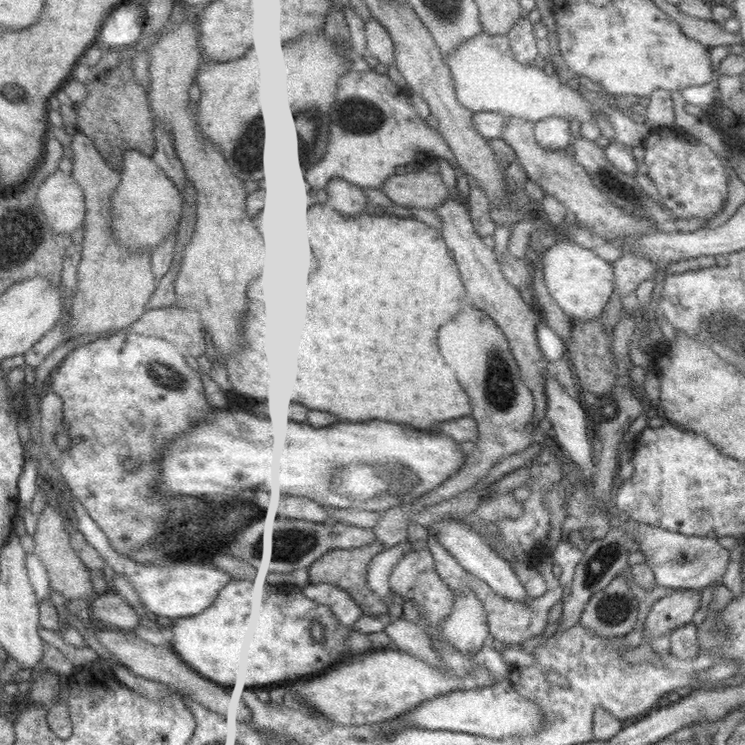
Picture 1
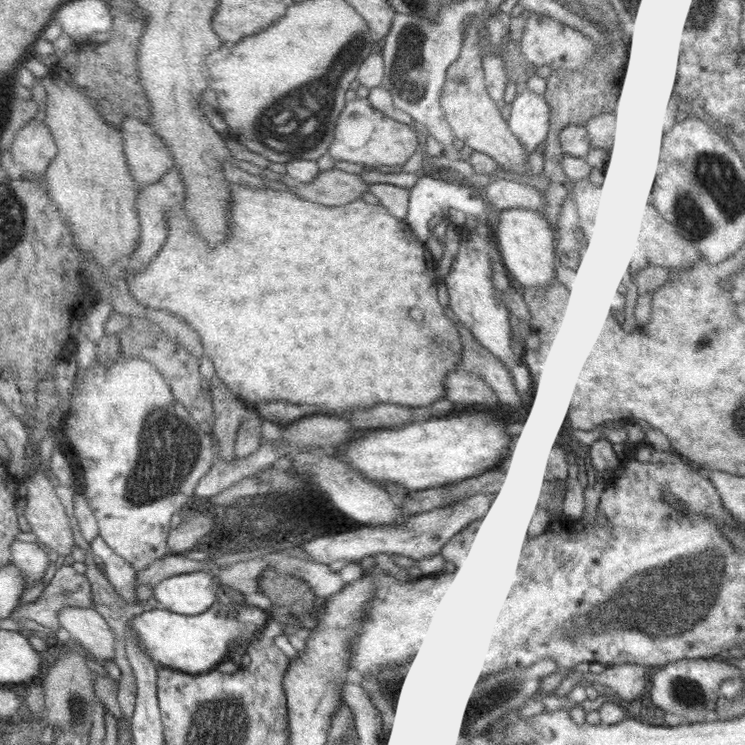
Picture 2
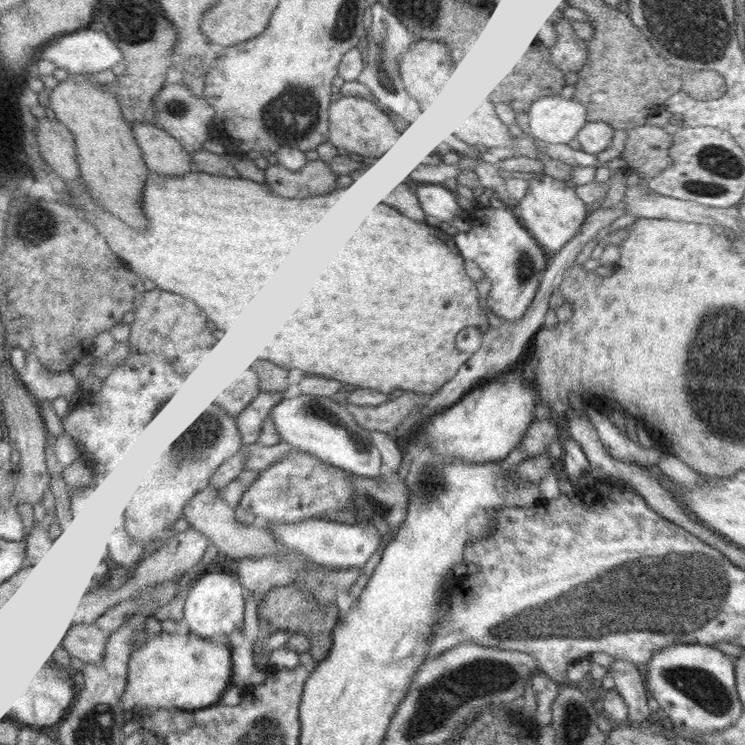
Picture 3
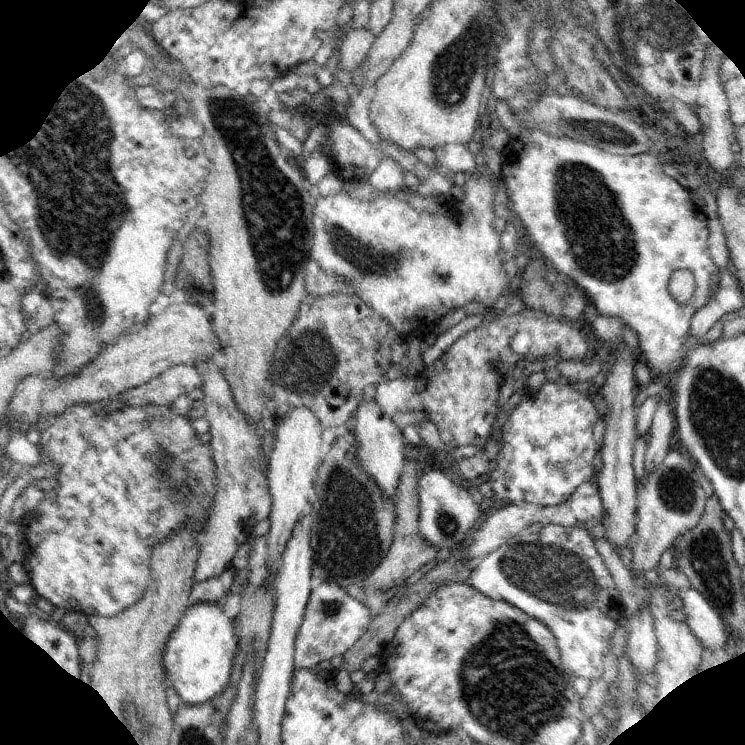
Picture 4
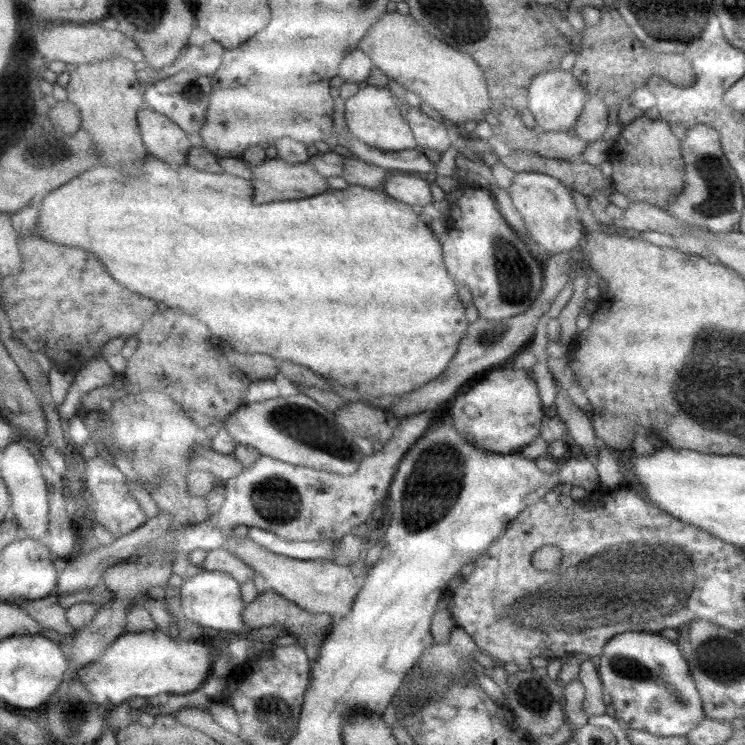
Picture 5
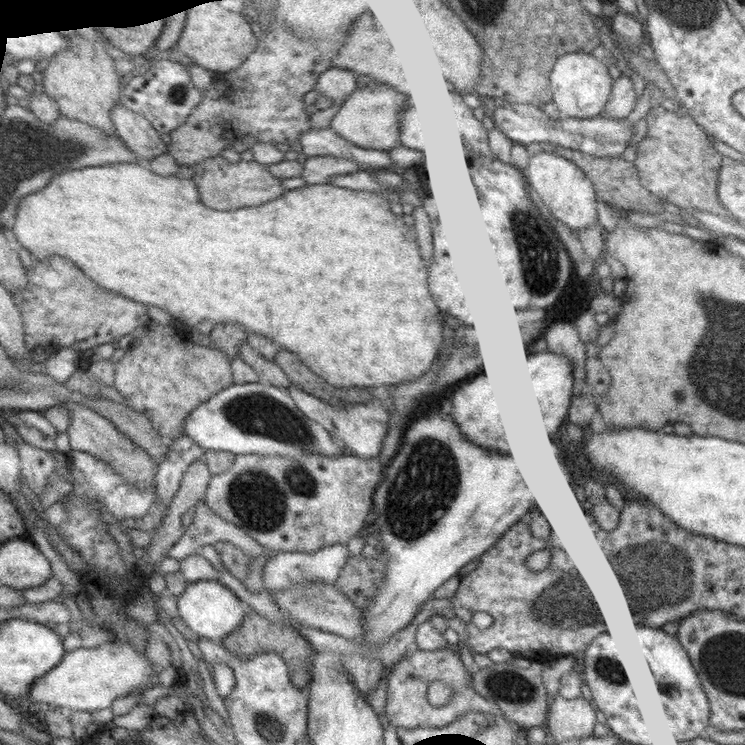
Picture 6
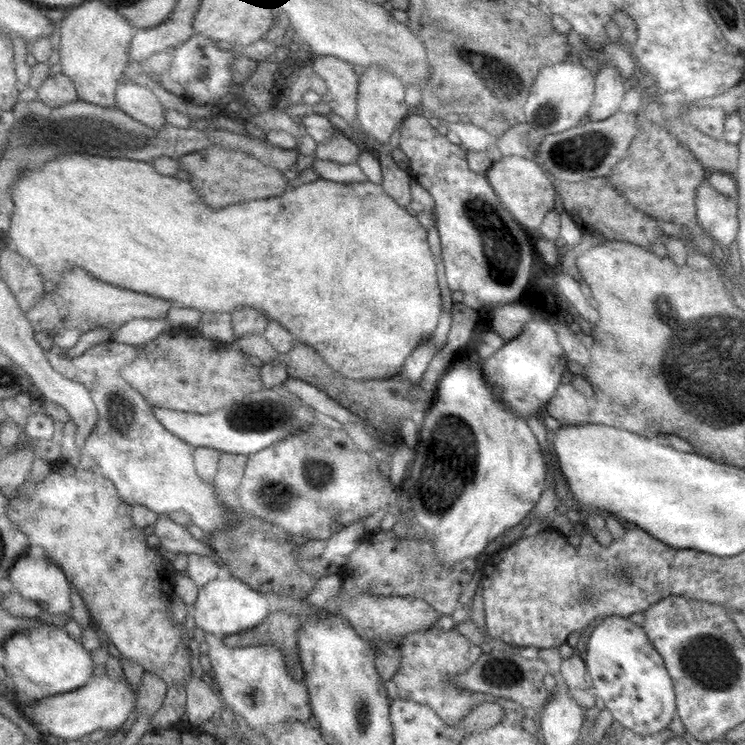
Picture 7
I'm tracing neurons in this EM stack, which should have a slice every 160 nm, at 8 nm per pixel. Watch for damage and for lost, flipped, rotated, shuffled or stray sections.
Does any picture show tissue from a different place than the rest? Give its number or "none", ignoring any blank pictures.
4

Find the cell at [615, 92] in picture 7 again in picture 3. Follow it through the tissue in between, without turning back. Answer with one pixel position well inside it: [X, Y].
[594, 137]

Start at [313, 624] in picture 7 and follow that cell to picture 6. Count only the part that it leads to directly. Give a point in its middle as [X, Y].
[348, 740]

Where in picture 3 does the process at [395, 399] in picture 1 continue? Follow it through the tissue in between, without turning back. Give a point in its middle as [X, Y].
[369, 298]

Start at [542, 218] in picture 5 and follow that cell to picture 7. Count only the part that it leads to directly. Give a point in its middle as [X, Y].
[521, 185]

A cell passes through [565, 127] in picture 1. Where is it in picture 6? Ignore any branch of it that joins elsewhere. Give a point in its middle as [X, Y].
[579, 86]

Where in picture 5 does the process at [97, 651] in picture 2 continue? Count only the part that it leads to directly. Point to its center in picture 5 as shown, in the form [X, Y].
[46, 612]

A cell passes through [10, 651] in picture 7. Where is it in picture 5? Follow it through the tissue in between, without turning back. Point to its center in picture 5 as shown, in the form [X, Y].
[26, 671]

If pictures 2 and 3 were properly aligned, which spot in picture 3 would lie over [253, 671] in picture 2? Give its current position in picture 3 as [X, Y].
[276, 700]

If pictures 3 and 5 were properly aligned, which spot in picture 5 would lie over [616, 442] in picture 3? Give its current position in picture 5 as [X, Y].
[616, 439]

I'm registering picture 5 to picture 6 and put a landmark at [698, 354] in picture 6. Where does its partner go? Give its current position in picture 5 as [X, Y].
[675, 366]

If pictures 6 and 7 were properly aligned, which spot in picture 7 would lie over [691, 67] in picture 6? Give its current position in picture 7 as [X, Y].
[673, 75]

